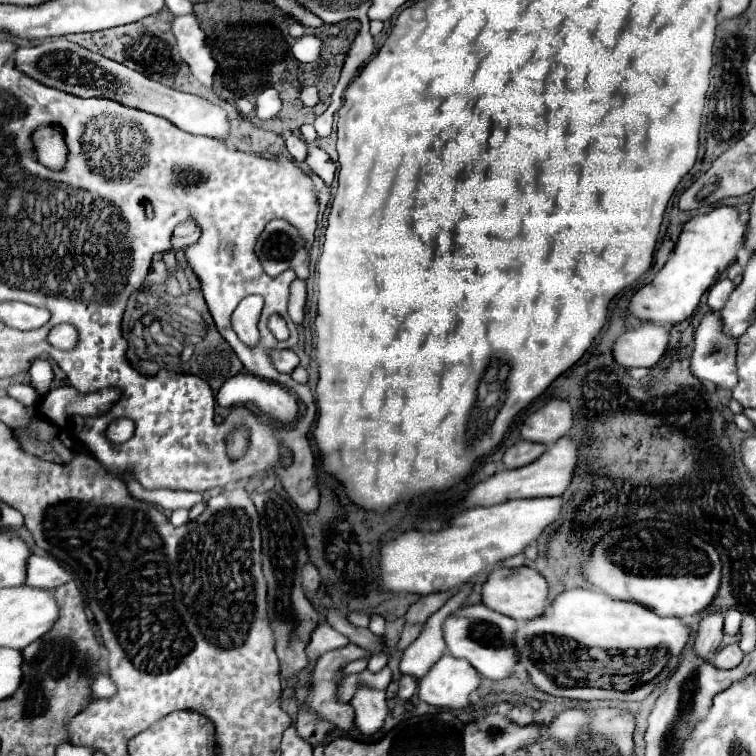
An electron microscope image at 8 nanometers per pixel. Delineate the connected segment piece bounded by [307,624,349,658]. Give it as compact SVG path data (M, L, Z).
M319 624L319 628L315 630L315 634L311 636L307 652L315 654L319 658L319 656L323 656L329 650L337 650L337 648L343 648L347 644L349 644L349 640L343 634L339 634L337 630L333 630L327 624Z

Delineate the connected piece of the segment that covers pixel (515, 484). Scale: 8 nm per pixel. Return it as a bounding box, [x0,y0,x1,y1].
[459,436,579,510]

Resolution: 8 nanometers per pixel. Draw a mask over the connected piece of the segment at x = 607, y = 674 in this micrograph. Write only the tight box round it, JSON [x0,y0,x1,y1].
[515,588,691,702]

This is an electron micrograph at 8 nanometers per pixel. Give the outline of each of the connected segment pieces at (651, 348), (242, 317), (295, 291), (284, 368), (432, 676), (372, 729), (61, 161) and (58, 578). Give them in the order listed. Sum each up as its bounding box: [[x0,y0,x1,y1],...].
[[615,322,669,368],[231,296,263,344],[289,278,307,324],[269,350,299,374],[419,656,481,710],[351,688,389,736],[33,126,67,170],[27,556,71,590]]

